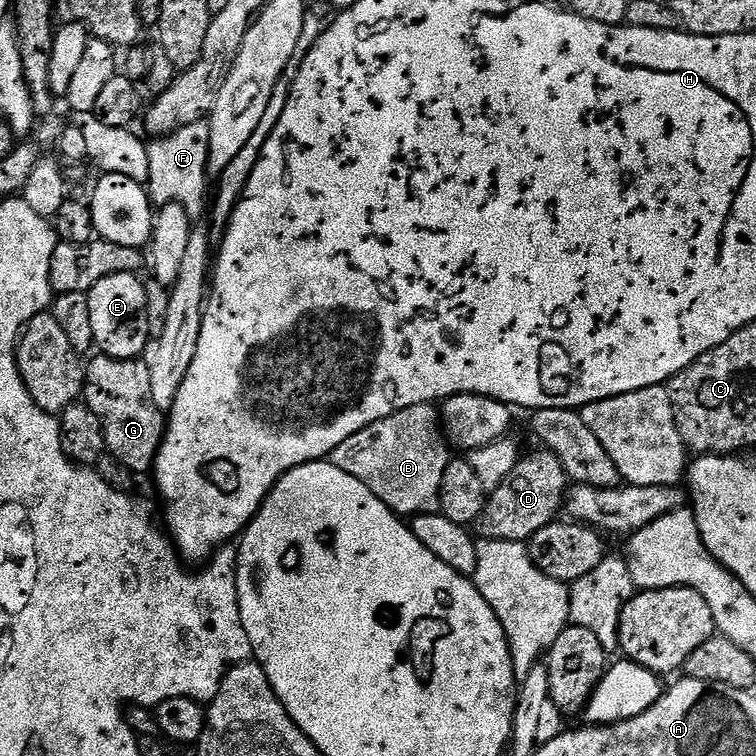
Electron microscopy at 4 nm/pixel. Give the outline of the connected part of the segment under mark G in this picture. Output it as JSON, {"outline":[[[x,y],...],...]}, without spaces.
{"outline":[[[103,354],[93,355],[92,358],[86,364],[82,400],[102,422],[107,455],[118,458],[118,462],[130,466],[134,473],[151,473],[160,444],[164,441],[166,416],[158,410],[158,406],[154,406],[150,370],[140,358],[119,360]]]}

